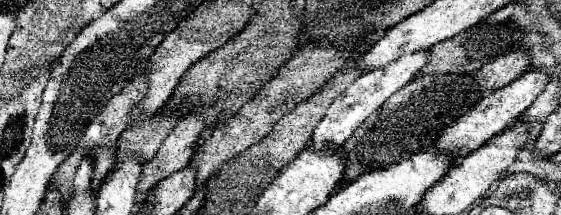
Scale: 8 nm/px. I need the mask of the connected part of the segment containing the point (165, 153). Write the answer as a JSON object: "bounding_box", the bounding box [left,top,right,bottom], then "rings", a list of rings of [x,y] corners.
{"bounding_box":[136,115,204,195],"rings":[[[188,115],[184,117],[164,139],[152,161],[144,163],[142,177],[138,183],[136,193],[146,195],[158,181],[166,179],[174,171],[184,169],[192,159],[192,143],[198,139],[200,131],[204,127],[202,115]]]}

